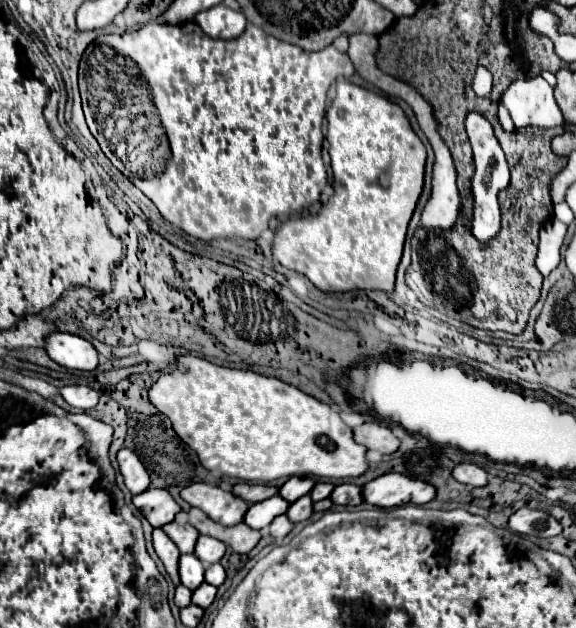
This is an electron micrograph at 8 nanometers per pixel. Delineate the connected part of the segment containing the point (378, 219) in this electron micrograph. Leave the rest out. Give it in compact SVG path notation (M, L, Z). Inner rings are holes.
M350 82L336 84L336 98L326 116L334 196L318 214L286 220L278 226L272 242L274 258L282 266L304 274L320 290L346 292L356 288L374 288L390 292L394 290L394 276L402 258L406 228L422 192L426 148L414 134L398 104Z

